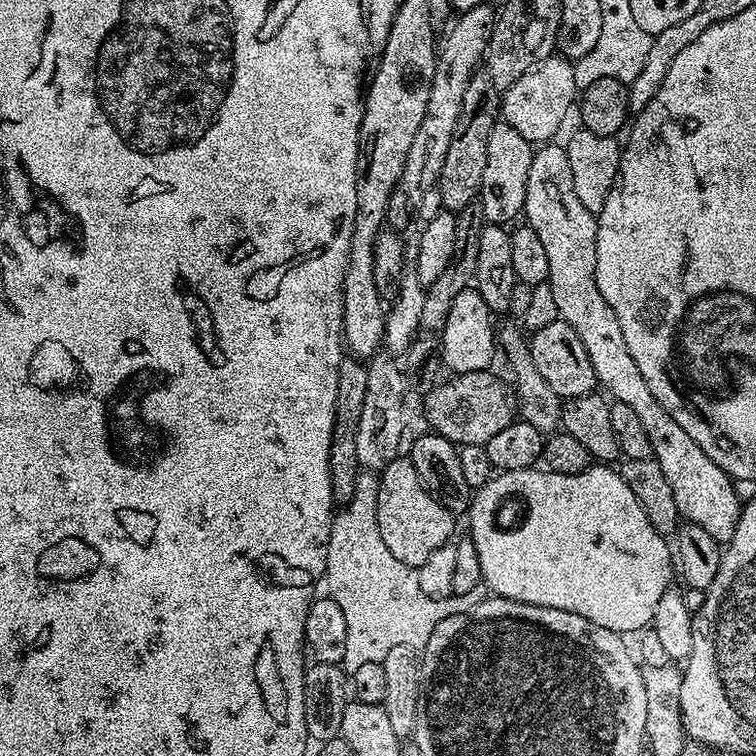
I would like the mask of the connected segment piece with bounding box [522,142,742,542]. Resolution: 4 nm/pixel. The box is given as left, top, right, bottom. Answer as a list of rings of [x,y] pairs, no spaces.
[[[548,142],[537,147],[532,153],[530,162],[530,178],[526,182],[526,202],[522,213],[527,227],[532,228],[542,241],[542,247],[546,250],[546,258],[550,261],[550,274],[547,283],[550,290],[554,290],[554,302],[558,305],[560,319],[564,320],[578,334],[578,339],[582,346],[586,346],[586,354],[590,354],[590,363],[594,365],[596,383],[615,402],[626,402],[638,414],[642,427],[646,429],[646,434],[650,438],[652,447],[652,459],[662,466],[662,474],[666,474],[666,483],[670,485],[670,491],[674,493],[674,503],[678,506],[678,514],[681,521],[702,526],[712,538],[719,542],[727,542],[734,534],[734,530],[740,521],[740,510],[742,502],[735,494],[735,486],[732,477],[714,462],[714,458],[706,455],[706,450],[666,414],[662,402],[650,394],[650,386],[642,379],[642,374],[638,374],[638,366],[634,358],[630,358],[630,350],[626,350],[626,342],[622,339],[622,330],[618,327],[618,318],[614,310],[602,298],[598,290],[596,281],[596,216],[582,202],[578,202],[578,194],[574,194],[572,185],[572,175],[570,174],[570,158],[567,147],[556,145],[556,142]]]

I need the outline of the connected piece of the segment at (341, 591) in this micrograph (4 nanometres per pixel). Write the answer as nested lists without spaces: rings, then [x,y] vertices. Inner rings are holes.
[[[364,470],[356,478],[354,498],[343,505],[332,517],[332,529],[326,550],[326,566],[323,583],[328,583],[327,595],[338,602],[342,615],[346,618],[346,658],[343,667],[351,670],[366,662],[382,662],[394,646],[410,646],[419,649],[430,642],[430,625],[433,623],[432,611],[438,608],[438,601],[422,594],[422,586],[418,586],[416,569],[406,566],[406,562],[398,562],[394,554],[382,542],[382,534],[378,534],[378,486],[379,479],[373,473]]]

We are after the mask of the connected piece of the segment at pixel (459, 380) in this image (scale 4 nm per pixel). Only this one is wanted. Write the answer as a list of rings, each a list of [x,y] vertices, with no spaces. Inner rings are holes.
[[[495,371],[462,372],[453,375],[445,384],[437,383],[423,397],[427,427],[436,435],[457,446],[486,445],[494,434],[506,430],[518,416],[516,393],[507,379],[499,380]]]

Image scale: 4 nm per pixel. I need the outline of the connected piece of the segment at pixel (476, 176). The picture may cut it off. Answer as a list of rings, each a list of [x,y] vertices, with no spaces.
[[[477,70],[466,85],[466,95],[462,98],[462,114],[458,114],[458,126],[454,130],[454,138],[446,154],[446,162],[442,162],[442,174],[438,181],[444,208],[449,212],[458,213],[478,200],[482,186],[482,170],[486,170],[486,146],[490,143],[490,130],[494,130],[494,126],[501,119],[501,95],[501,89],[494,86],[492,74],[487,70]]]

